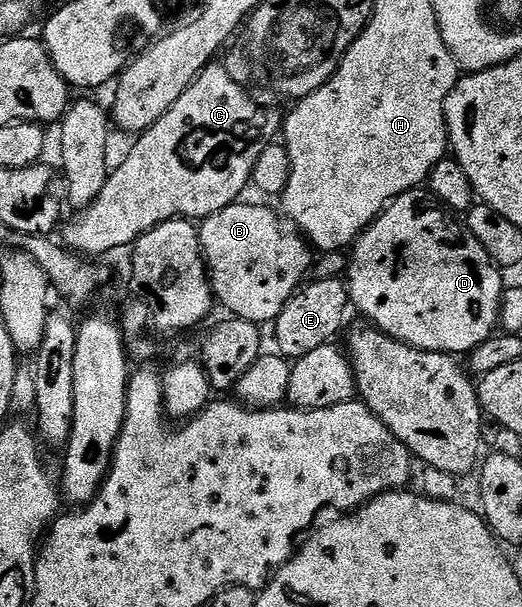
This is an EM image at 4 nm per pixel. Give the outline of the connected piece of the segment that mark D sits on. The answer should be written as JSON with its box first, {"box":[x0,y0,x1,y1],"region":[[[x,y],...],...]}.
{"box":[349,192,502,354],"region":[[[404,192],[361,233],[351,249],[349,298],[372,327],[395,340],[427,352],[470,354],[498,331],[501,319],[502,273],[483,246],[456,215],[432,195]]]}

